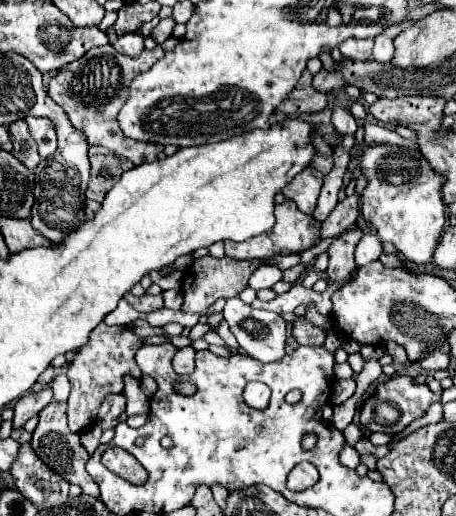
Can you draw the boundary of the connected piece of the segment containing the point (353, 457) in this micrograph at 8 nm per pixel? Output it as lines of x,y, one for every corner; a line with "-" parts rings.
345,446
345,452
341,452
341,462
347,466
347,468
357,468
359,466
359,452
353,448
353,446

